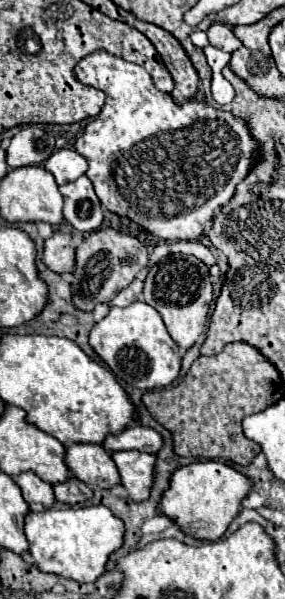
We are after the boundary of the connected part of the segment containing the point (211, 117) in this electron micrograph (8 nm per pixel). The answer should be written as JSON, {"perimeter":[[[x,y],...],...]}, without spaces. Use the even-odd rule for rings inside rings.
{"perimeter":[[[94,51],[86,55],[74,67],[74,75],[82,85],[90,85],[106,93],[102,111],[86,125],[82,137],[74,143],[74,149],[88,161],[86,177],[92,181],[100,203],[110,213],[128,217],[158,239],[198,239],[204,231],[204,225],[232,199],[236,185],[254,165],[260,145],[250,137],[248,125],[232,113],[218,111],[204,101],[192,99],[184,105],[176,105],[172,95],[154,87],[146,69],[110,55],[108,51]]]}

